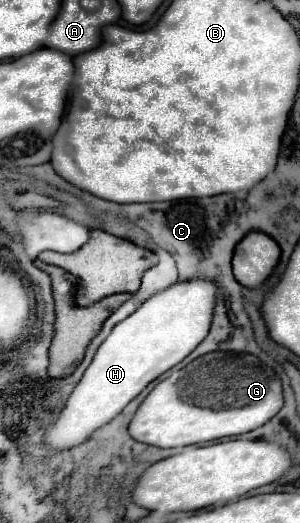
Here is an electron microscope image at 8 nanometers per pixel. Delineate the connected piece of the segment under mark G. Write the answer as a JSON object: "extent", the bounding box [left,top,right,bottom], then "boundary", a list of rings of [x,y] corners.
{"extent":[128,352,282,448],"boundary":[[[210,352],[158,382],[138,406],[128,432],[136,442],[156,448],[190,446],[260,428],[278,414],[282,404],[280,378],[256,356]]]}

